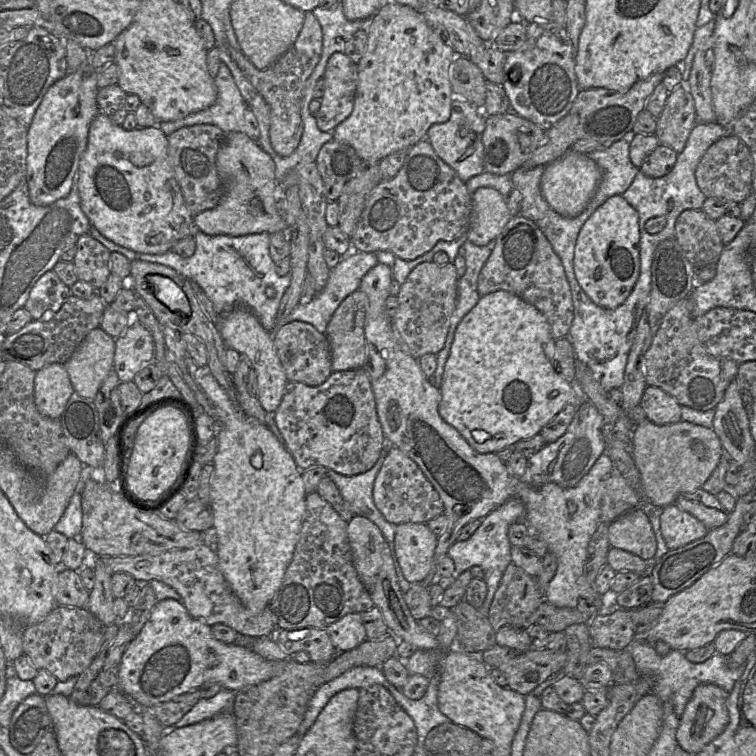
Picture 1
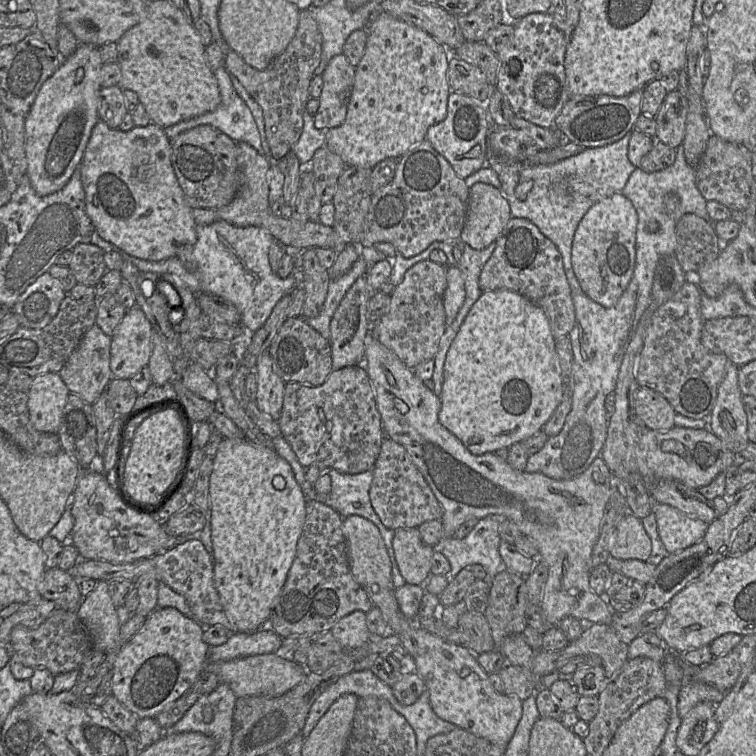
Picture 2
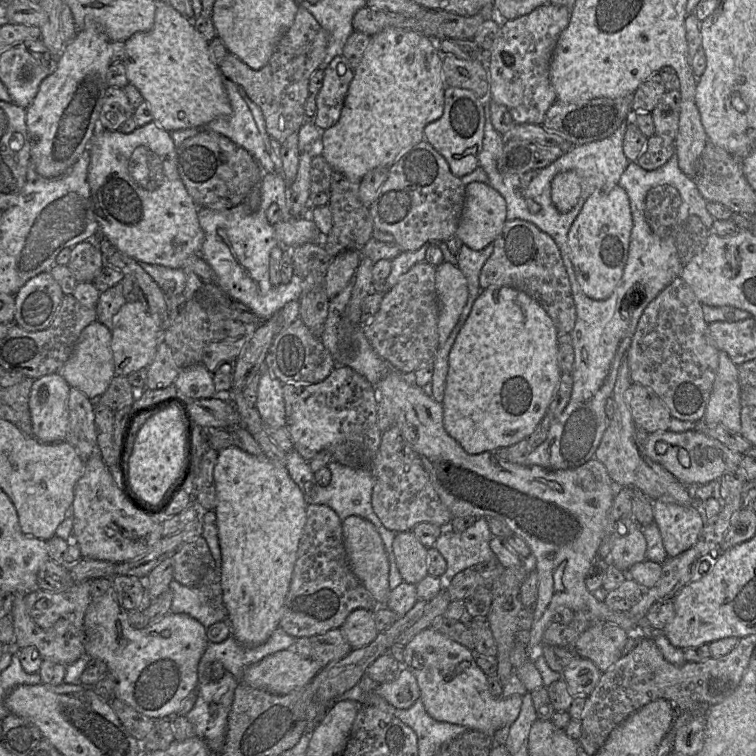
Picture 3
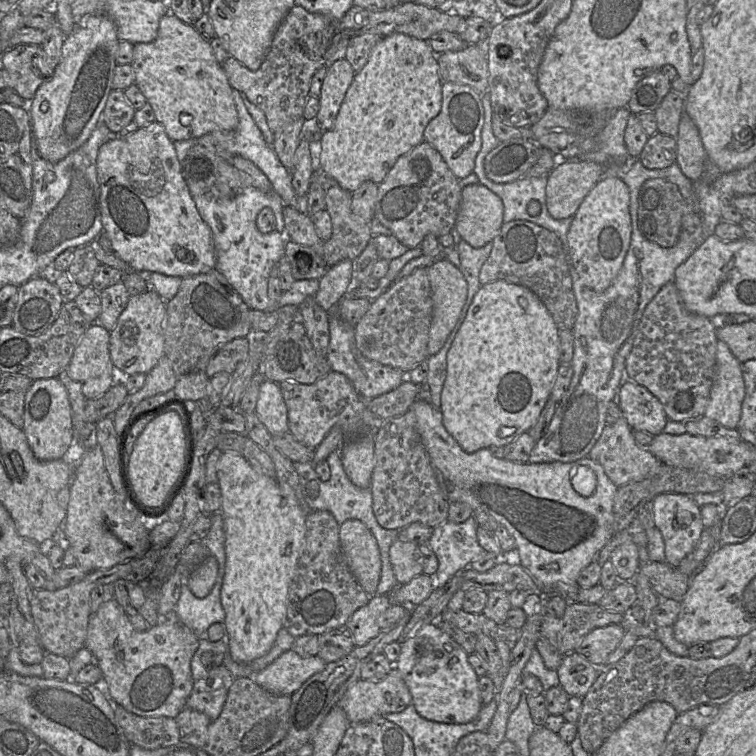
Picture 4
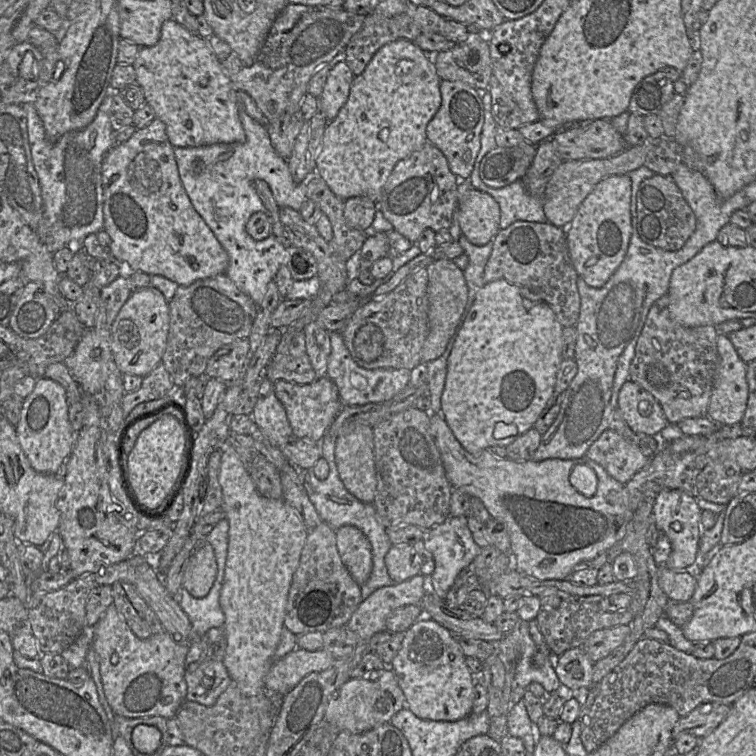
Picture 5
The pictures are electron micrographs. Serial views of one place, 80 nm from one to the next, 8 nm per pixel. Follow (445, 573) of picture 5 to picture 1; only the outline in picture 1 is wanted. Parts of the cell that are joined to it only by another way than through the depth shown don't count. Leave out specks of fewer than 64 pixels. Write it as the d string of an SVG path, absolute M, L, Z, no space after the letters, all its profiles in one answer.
M509 499L502 505L489 512L476 531L465 541L456 541L448 549L447 555L454 562L454 571L451 574L457 578L463 571L469 570L473 565L479 565L484 571L484 581L487 585L487 595L483 605L477 609L488 617L488 612L495 592L503 573L511 561L511 543L508 538L508 529L512 523L524 522L526 509L519 499Z

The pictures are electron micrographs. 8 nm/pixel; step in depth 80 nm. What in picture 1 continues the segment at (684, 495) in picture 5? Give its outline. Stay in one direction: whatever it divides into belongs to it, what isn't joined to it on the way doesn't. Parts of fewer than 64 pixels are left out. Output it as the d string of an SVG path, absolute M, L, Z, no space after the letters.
M676 504L661 509L660 531L668 549L676 549L703 538L709 529Z

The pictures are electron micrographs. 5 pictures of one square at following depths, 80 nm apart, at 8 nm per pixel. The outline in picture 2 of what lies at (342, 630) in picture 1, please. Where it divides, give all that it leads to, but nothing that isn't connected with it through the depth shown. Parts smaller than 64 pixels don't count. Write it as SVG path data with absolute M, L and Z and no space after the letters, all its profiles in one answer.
M356 610L338 620L330 630L345 650L362 647L372 637L366 622L366 613Z

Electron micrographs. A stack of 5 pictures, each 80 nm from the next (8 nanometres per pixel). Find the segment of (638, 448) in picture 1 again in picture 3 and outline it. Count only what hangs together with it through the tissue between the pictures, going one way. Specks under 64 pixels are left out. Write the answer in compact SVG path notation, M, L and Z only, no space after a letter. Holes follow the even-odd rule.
M696 430L685 432L656 431L650 433L645 442L645 450L650 459L669 471L684 485L705 485L720 480L726 473L739 467L743 454L733 451L717 439ZM658 442L667 442L669 448L663 454L656 450ZM680 449L685 449L690 457L690 466L684 467L678 459Z

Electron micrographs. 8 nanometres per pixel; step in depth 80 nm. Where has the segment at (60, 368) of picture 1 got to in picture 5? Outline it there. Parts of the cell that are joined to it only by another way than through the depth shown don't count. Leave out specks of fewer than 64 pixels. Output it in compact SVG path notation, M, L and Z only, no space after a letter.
M45 377L36 380L32 393L24 399L16 433L32 468L39 473L61 473L73 450L76 431L69 421L68 407L65 389L58 382Z

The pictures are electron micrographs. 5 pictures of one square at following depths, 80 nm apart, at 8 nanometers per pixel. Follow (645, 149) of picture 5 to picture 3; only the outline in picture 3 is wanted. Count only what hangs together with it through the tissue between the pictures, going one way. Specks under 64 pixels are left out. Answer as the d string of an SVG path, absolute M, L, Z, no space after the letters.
M560 172L551 182L552 203L560 213L567 213L577 204L581 190L581 179L576 172Z

